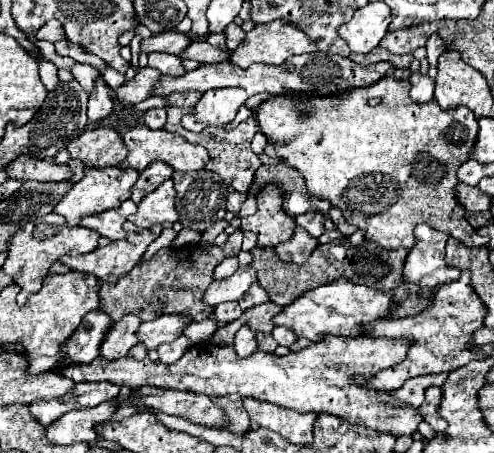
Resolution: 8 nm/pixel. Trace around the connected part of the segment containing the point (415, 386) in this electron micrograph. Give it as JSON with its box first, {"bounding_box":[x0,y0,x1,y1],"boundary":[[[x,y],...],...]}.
{"bounding_box":[388,374,448,408],"boundary":[[[432,374],[432,376],[418,376],[412,378],[408,382],[404,382],[404,386],[400,390],[392,390],[388,392],[390,398],[400,398],[400,402],[410,404],[412,408],[418,408],[424,402],[424,390],[428,386],[442,386],[448,374]]]}

